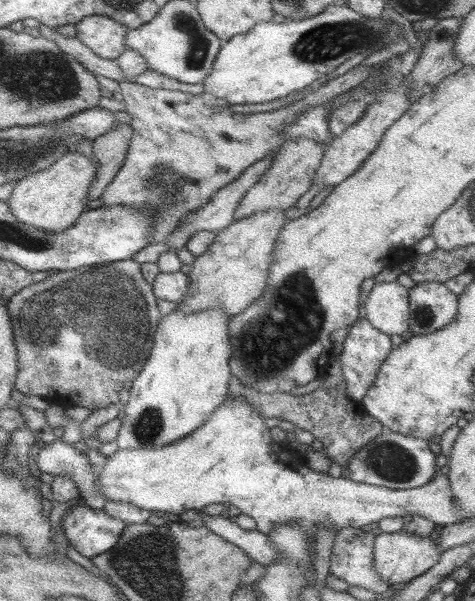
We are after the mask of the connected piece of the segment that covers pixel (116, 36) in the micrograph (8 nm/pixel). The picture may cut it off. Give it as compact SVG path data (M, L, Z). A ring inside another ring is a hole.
M86 16L75 25L79 42L105 60L115 60L125 50L124 36L128 32L122 24L106 16Z

